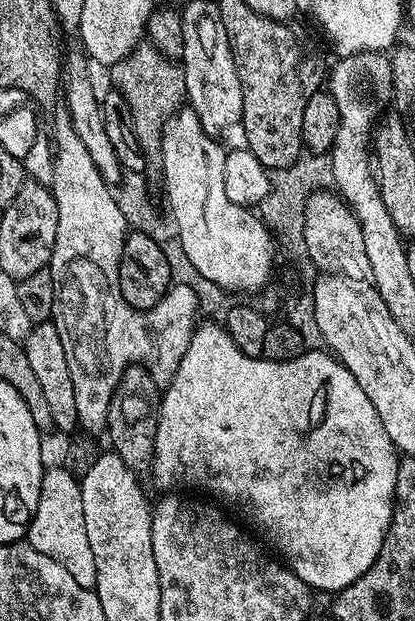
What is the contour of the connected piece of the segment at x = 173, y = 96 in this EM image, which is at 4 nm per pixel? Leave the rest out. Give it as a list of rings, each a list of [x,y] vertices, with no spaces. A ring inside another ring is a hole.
[[[140,42],[129,55],[121,58],[121,62],[110,65],[109,72],[115,83],[112,84],[114,91],[129,102],[139,149],[148,161],[158,161],[163,150],[163,128],[187,99],[182,67],[172,57],[161,55],[152,44]]]

